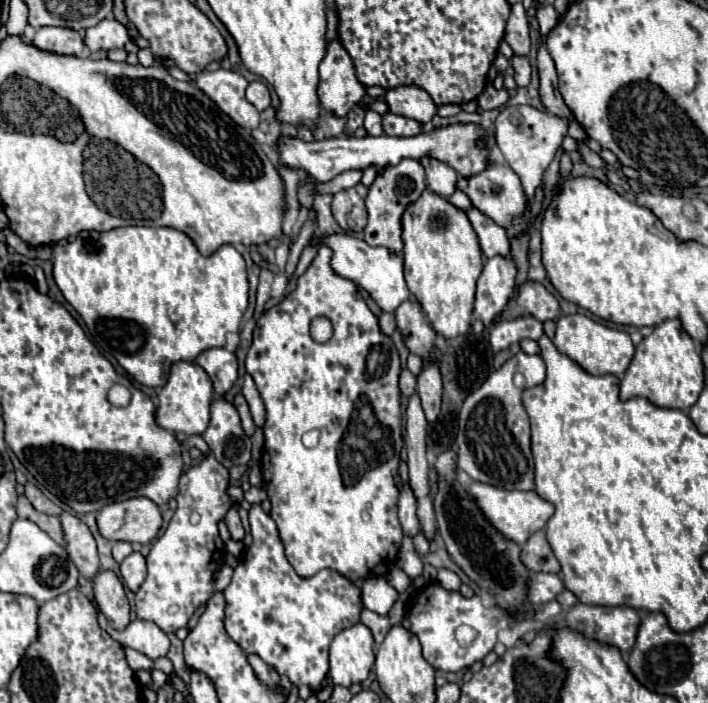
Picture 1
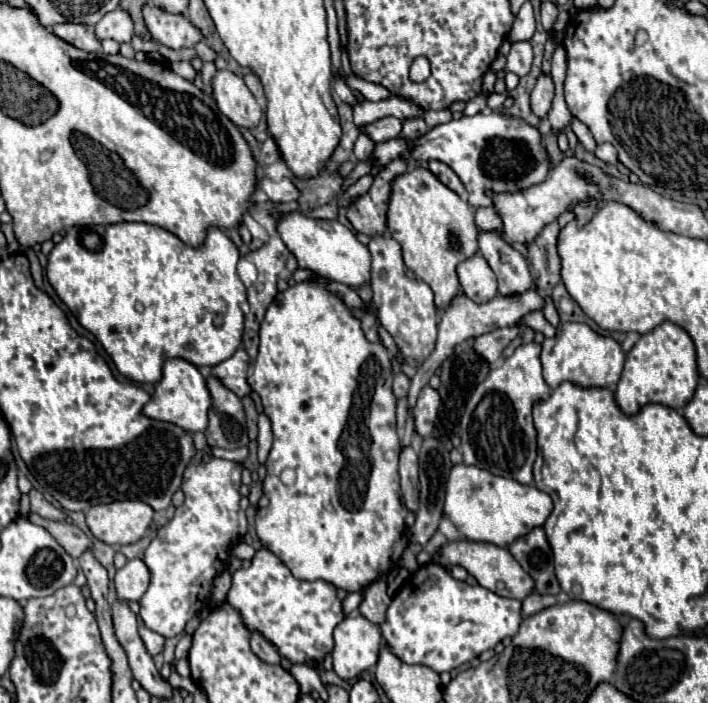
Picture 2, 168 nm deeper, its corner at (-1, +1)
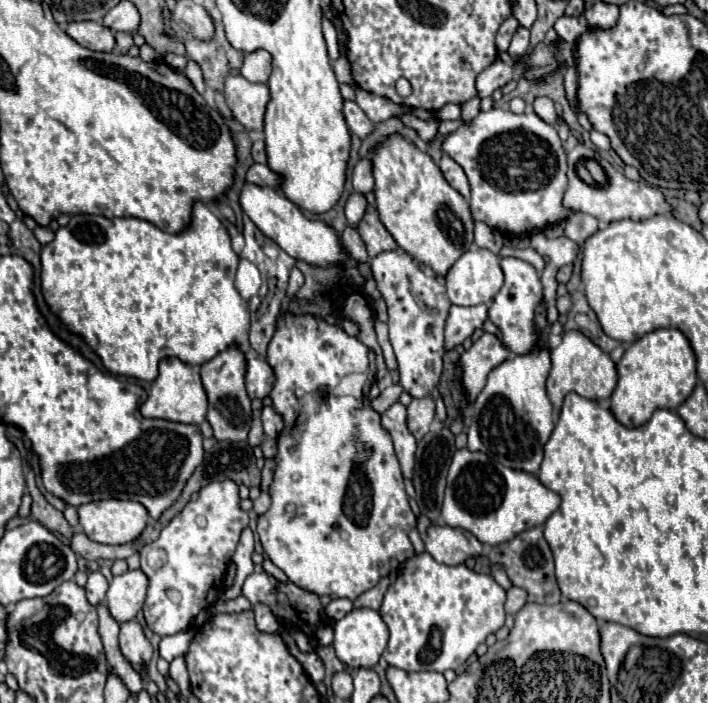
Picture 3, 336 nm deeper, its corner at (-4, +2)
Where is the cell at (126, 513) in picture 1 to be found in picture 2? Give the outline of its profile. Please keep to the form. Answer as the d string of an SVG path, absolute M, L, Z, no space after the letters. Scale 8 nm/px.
M113 501L87 511L87 527L107 545L129 545L143 537L153 521L153 509L143 501Z

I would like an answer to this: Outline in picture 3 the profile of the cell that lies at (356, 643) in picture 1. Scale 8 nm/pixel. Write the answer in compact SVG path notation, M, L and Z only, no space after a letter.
M354 608L334 624L334 650L338 660L348 668L374 668L386 648L388 628L378 612L370 608Z

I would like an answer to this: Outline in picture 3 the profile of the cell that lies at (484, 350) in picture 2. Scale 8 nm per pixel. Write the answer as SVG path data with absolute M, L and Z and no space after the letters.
M482 332L480 338L460 356L460 366L464 372L464 388L468 392L468 400L474 402L474 398L482 392L486 384L486 376L492 368L502 364L510 356L510 350L500 342L498 336Z

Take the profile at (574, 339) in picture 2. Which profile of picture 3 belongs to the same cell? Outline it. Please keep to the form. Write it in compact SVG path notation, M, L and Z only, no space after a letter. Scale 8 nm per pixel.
M568 330L562 334L562 342L550 352L552 358L552 370L546 380L546 390L550 396L550 402L554 404L554 410L560 410L562 398L568 392L576 392L580 396L586 396L588 400L606 400L612 396L616 384L618 384L618 372L616 364L612 362L610 354L604 352L600 346L596 346L588 336L584 336L578 330Z

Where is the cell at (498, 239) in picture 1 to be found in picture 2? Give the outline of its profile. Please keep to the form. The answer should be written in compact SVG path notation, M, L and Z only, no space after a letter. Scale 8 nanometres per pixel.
M493 231L479 233L479 251L499 279L499 293L513 295L525 293L533 287L527 259L515 251L505 239Z

